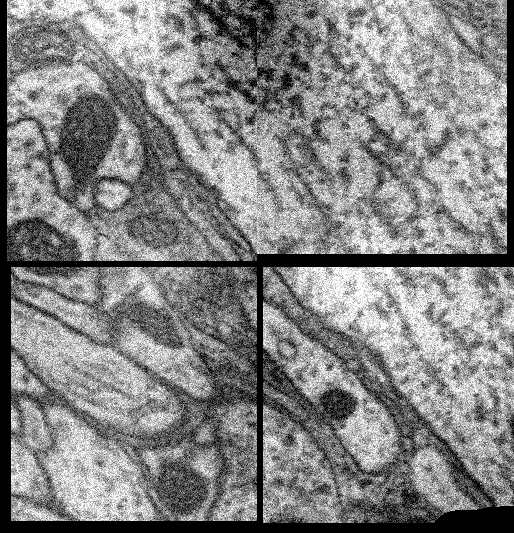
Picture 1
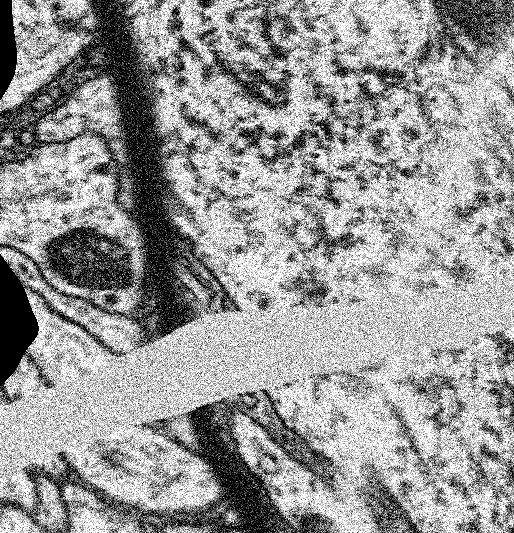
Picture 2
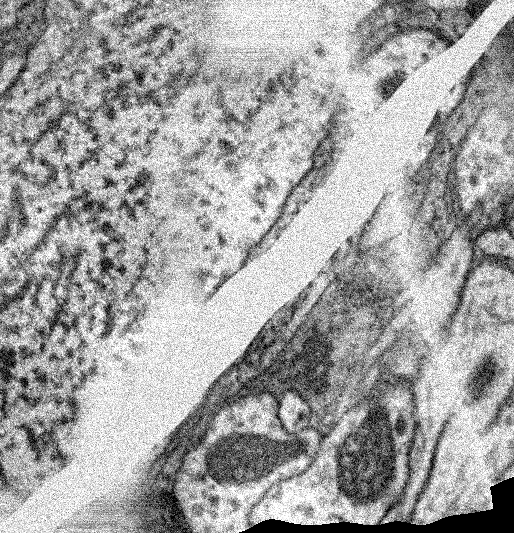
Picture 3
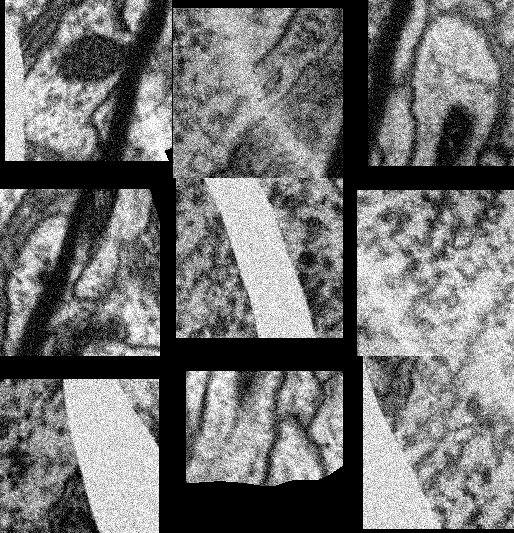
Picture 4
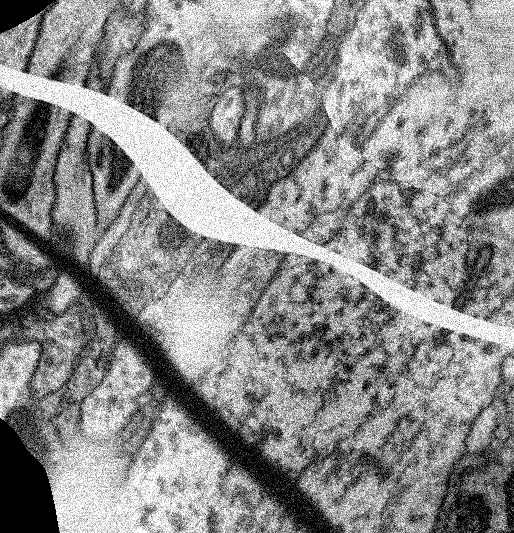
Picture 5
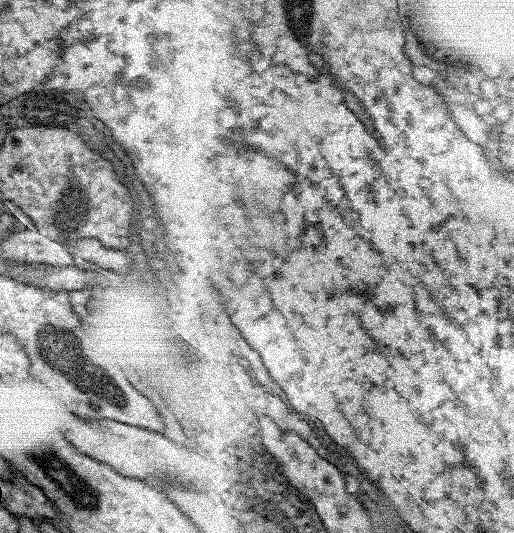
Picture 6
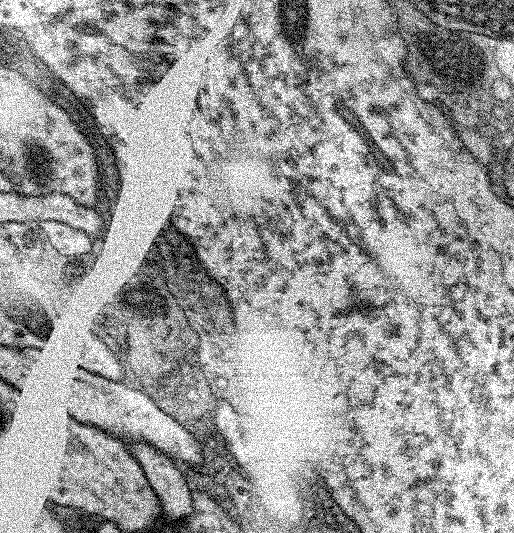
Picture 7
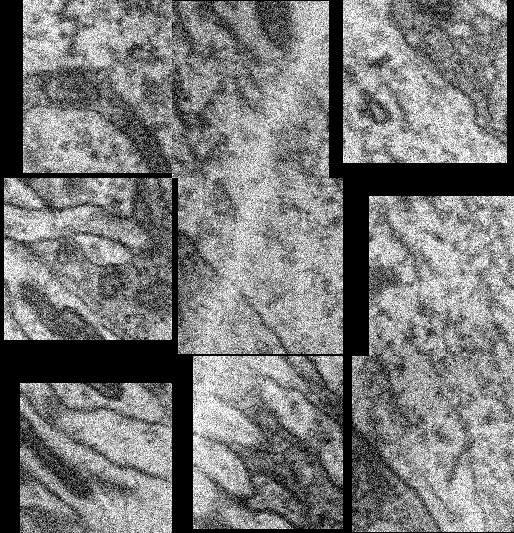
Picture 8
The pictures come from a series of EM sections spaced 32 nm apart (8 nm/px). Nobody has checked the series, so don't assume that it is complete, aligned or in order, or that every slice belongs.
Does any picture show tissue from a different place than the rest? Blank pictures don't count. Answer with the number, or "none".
none

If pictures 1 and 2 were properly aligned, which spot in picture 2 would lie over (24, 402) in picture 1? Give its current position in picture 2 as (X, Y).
(40, 474)

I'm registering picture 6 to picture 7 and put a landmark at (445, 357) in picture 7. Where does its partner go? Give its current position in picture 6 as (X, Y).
(446, 333)

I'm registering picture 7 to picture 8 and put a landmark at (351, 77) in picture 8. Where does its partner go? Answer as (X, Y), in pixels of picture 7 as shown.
(353, 123)

